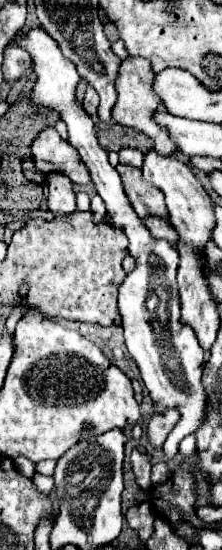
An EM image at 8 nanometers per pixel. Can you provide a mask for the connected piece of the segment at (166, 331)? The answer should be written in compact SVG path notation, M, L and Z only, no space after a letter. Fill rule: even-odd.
M34 26L26 34L18 36L16 44L24 48L32 56L32 62L34 62L36 84L30 94L32 104L54 110L60 116L60 120L66 122L68 142L78 150L80 158L88 166L92 174L92 182L100 198L106 202L106 212L112 216L114 226L120 226L130 240L128 250L136 258L136 270L124 278L118 290L118 306L122 314L126 348L132 360L136 362L136 366L140 368L144 386L148 388L150 398L158 404L158 408L164 410L164 408L178 406L180 410L182 418L176 424L176 430L172 430L172 434L166 438L162 446L166 460L174 460L178 454L180 440L200 428L200 422L204 420L204 406L206 406L204 388L200 380L202 370L204 370L204 352L196 336L192 334L192 330L188 326L180 326L180 302L178 302L178 286L176 286L178 252L176 248L168 246L164 240L154 240L148 234L142 220L136 216L136 212L130 208L120 176L110 166L106 150L98 144L94 120L76 98L76 86L80 82L80 76L72 60L68 60L60 52L56 40L40 26Z

